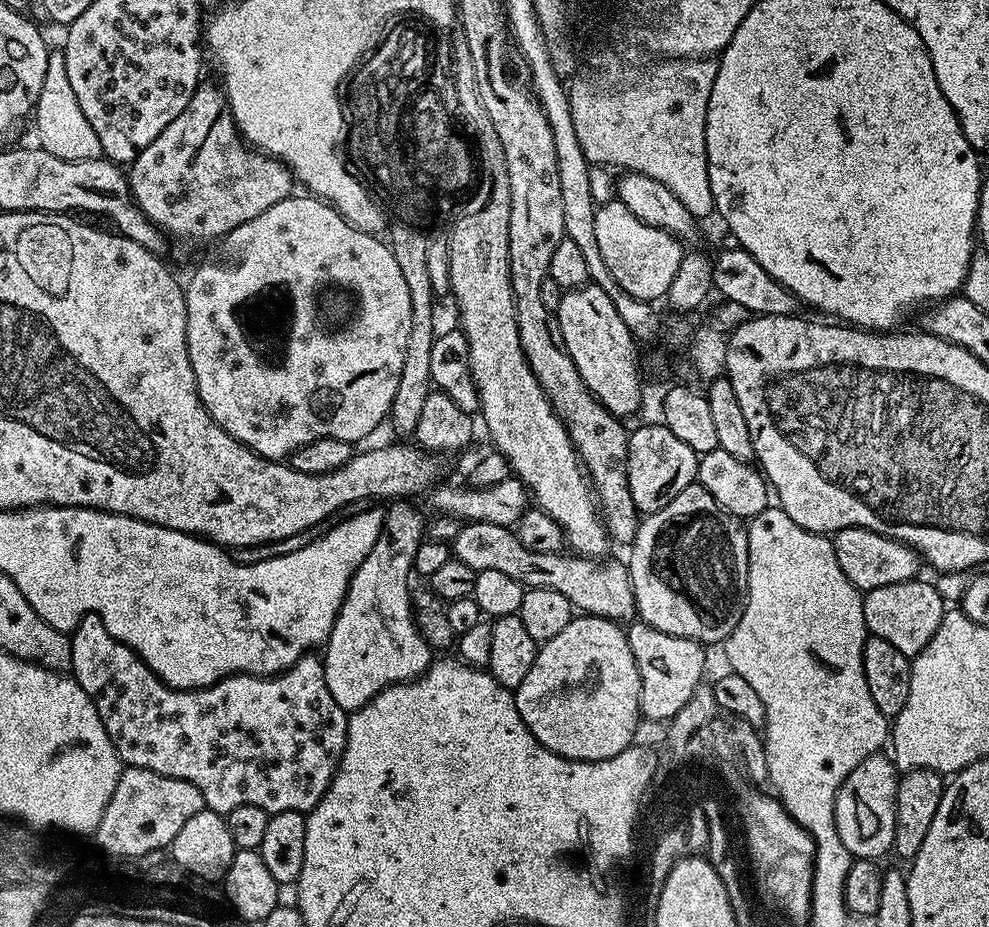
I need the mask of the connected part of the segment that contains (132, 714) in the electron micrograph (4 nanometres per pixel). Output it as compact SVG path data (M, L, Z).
M100 616L80 617L70 639L71 675L94 702L98 718L102 718L106 734L110 734L125 765L182 778L198 786L205 809L221 814L234 810L234 806L262 806L269 814L282 810L308 814L326 794L346 751L350 716L334 702L326 687L324 661L319 655L304 656L278 676L227 676L209 688L181 690L162 683L130 646L118 642L106 630Z

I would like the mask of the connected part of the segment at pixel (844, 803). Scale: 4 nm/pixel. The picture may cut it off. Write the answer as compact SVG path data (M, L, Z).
M877 754L858 762L836 795L836 825L842 846L858 860L879 861L893 851L896 825L896 781L898 769L887 755Z

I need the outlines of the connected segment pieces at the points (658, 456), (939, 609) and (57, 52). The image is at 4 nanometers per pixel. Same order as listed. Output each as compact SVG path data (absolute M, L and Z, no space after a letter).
M663 422L644 424L641 428L632 428L628 437L627 474L630 482L630 498L634 498L637 512L647 514L670 506L686 486L696 480L698 453L690 450L686 442L681 442Z
M923 578L878 586L863 593L863 598L869 633L886 638L894 650L902 650L902 654L909 658L917 656L930 642L930 638L934 638L934 630L938 630L946 611L945 600L939 596L935 583L928 581L927 584Z
M53 47L48 54L46 78L43 79L42 93L34 109L36 120L37 143L39 147L63 160L92 160L101 154L101 143L94 128L86 120L81 106L71 89L70 78L66 75L65 54L61 47Z

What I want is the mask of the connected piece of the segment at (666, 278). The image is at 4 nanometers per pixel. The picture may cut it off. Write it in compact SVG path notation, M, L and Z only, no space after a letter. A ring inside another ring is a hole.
M615 198L596 208L594 227L602 259L622 290L626 290L635 299L649 302L656 302L659 296L660 299L667 297L670 282L674 282L674 274L678 274L678 266L684 257L685 249L682 247L681 241L677 240L675 236L671 236L666 230L646 226L646 222L634 218L634 214L630 214L630 210L626 210L624 203Z

